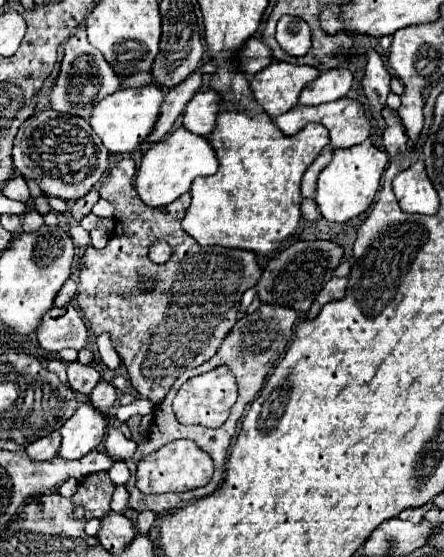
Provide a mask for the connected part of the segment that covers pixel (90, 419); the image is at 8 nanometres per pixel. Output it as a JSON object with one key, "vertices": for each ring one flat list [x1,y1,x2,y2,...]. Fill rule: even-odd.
{"vertices":[[86,400,60,428,62,446,58,456,66,460,78,460,96,450,104,442,104,436,108,432,108,420,110,418,106,414,96,410,92,402]]}

